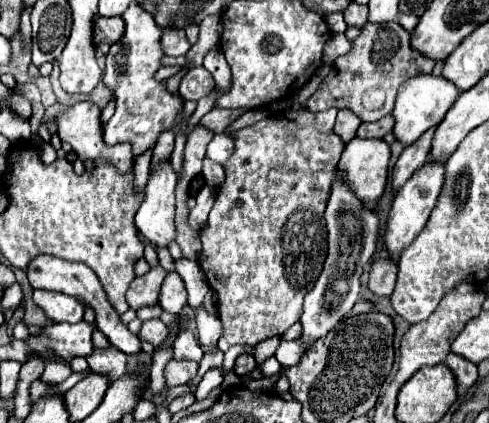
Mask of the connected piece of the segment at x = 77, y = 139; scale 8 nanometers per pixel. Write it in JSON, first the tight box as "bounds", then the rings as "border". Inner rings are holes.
{"bounds":[58,102,134,174],"border":[[[78,102],[78,104],[70,106],[58,118],[58,136],[62,138],[62,142],[68,142],[72,146],[72,150],[80,156],[80,160],[92,160],[92,162],[106,160],[112,166],[116,166],[116,170],[120,170],[120,174],[128,174],[128,170],[132,170],[132,166],[134,166],[132,148],[128,144],[108,146],[104,142],[104,122],[100,120],[100,108],[94,102]]]}

